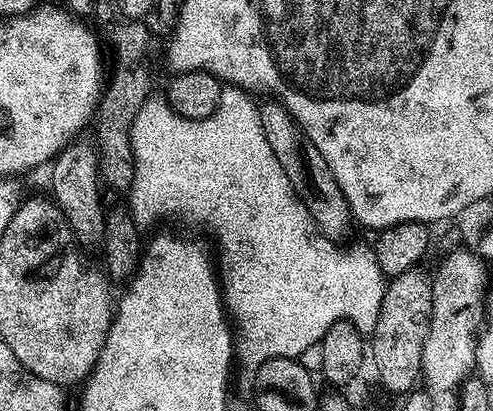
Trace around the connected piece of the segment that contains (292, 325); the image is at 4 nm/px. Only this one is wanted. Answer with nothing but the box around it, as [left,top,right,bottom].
[130,85,386,363]

